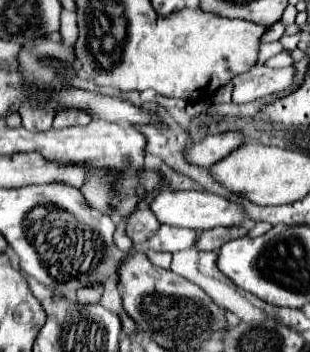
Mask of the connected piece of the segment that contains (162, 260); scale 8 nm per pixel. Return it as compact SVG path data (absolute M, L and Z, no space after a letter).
M143 250L143 252L149 256L149 260L155 260L155 266L159 266L159 268L169 268L171 266L171 254L151 252L151 250Z

